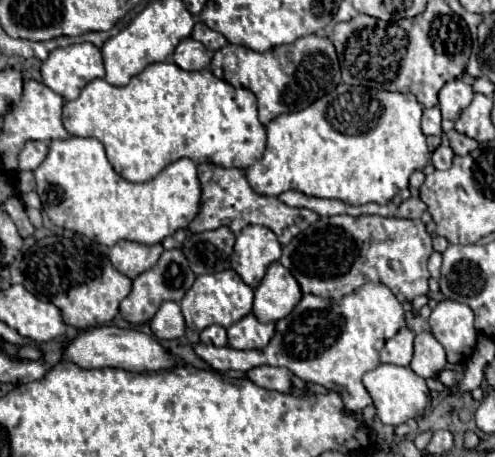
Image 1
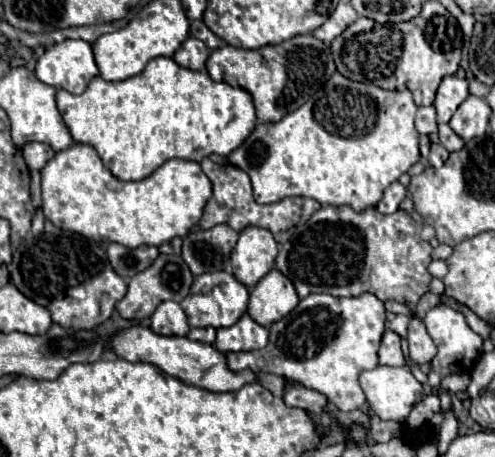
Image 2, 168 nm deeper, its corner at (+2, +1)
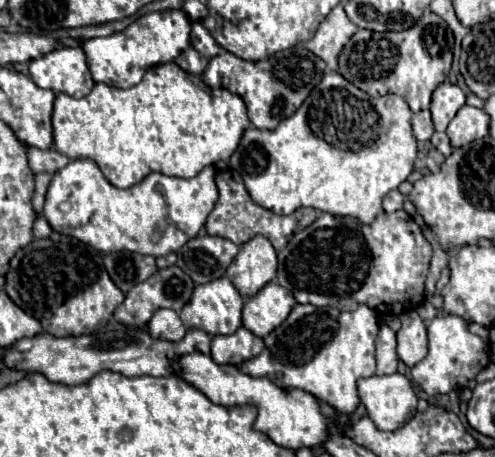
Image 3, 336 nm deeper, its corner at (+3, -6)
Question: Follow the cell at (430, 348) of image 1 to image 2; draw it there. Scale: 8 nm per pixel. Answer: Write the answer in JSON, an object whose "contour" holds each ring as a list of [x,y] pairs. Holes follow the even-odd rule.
{"contour":[[[417,317],[409,323],[407,343],[409,343],[409,359],[417,365],[431,363],[433,357],[437,355],[437,345],[433,343],[433,339],[429,337],[425,325]]]}

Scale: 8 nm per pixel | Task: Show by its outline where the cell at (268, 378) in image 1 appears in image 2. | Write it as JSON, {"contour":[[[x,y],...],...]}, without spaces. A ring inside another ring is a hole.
{"contour":[[[297,381],[285,383],[283,399],[285,399],[285,403],[289,407],[301,407],[301,409],[305,409],[309,413],[317,413],[317,415],[321,415],[321,409],[327,403],[325,395],[321,395],[321,393],[309,389],[309,387],[305,387],[305,385],[297,383]]]}

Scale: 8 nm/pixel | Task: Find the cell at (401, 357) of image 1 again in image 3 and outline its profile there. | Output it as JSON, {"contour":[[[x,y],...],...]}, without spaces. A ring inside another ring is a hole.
{"contour":[[[382,324],[376,336],[376,374],[394,374],[398,368],[398,354],[396,354],[396,332]]]}

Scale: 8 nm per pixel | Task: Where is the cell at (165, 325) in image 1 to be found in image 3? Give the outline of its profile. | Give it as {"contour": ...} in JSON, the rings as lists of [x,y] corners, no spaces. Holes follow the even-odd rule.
{"contour":[[[160,308],[154,312],[152,320],[148,322],[148,330],[154,338],[160,340],[168,340],[168,342],[178,342],[184,338],[186,328],[182,324],[182,320],[178,318],[178,314],[170,308]]]}

